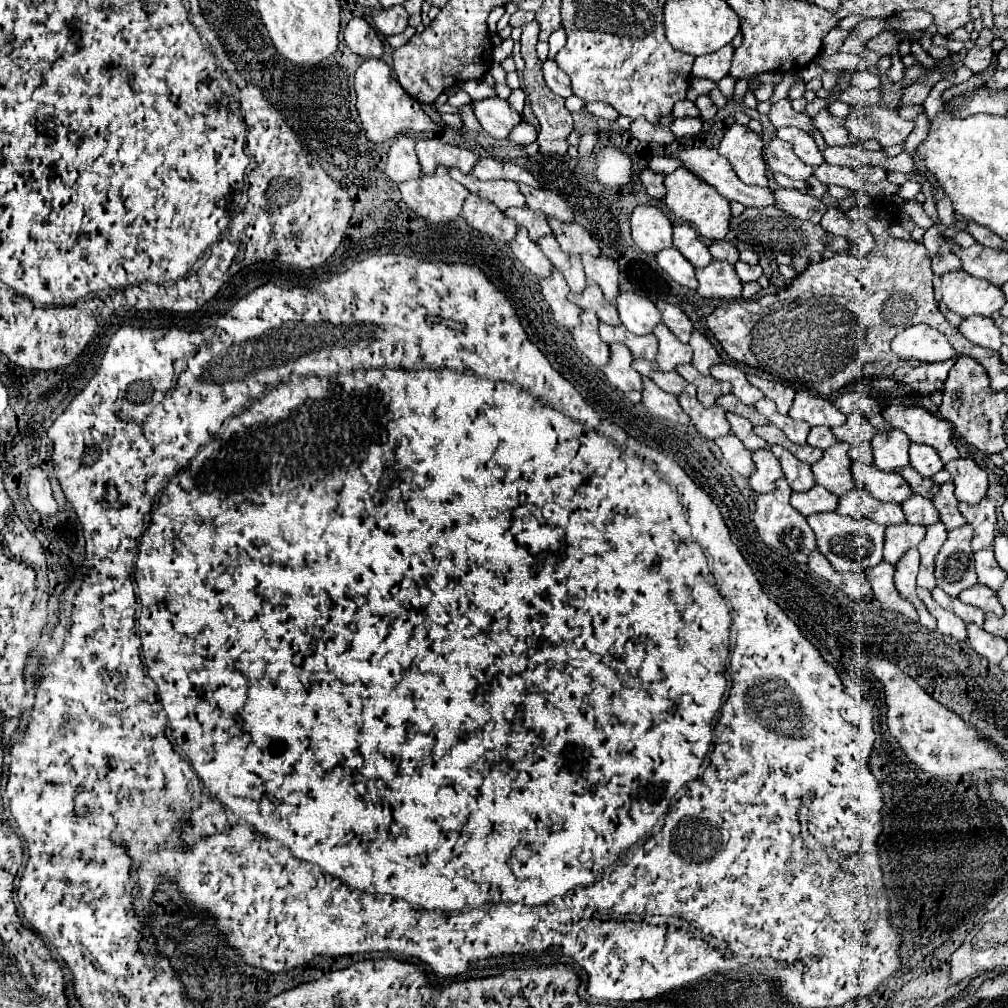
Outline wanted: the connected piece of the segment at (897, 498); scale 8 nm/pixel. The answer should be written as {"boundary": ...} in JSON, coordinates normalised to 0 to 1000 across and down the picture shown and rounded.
{"boundary":[[[847,458],[847,476],[851,482],[857,482],[867,494],[875,498],[897,498],[905,486],[891,468],[875,468],[867,460]]]}

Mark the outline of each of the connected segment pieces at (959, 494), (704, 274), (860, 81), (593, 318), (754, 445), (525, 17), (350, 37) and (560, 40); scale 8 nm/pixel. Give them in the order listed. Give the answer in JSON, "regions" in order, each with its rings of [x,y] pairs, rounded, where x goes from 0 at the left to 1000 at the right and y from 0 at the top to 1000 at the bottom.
{"regions":[[[[950,454],[937,460],[948,482],[948,494],[958,500],[970,500],[980,486],[980,470],[962,454]]],[[[706,258],[700,266],[690,266],[690,276],[694,280],[692,292],[698,296],[734,296],[736,280],[720,258]]],[[[861,69],[849,71],[845,83],[847,83],[851,89],[865,89],[865,87],[873,87],[873,73],[867,73],[867,71],[861,71]]],[[[577,308],[575,317],[577,319],[571,325],[567,325],[567,335],[573,343],[573,347],[581,355],[585,355],[585,359],[589,363],[603,361],[605,349],[603,349],[603,341],[597,339],[597,335],[593,333],[593,313],[591,313],[591,310]]],[[[720,409],[720,417],[722,417],[722,421],[726,423],[726,431],[732,433],[732,437],[734,437],[744,448],[748,448],[748,446],[752,446],[752,444],[760,444],[760,438],[758,438],[754,433],[748,431],[746,421],[744,421],[740,415],[736,415],[736,413],[732,413],[732,411]]],[[[512,10],[512,12],[506,16],[506,28],[516,28],[516,26],[520,26],[522,22],[528,22],[528,20],[530,20],[530,12]]],[[[353,17],[345,22],[341,39],[351,54],[359,58],[379,58],[379,50],[381,50],[379,40],[360,17]]],[[[556,28],[556,30],[552,30],[548,36],[544,39],[545,44],[545,54],[543,59],[550,59],[552,56],[552,52],[554,52],[554,48],[558,48],[558,44],[560,44],[560,30]]]]}

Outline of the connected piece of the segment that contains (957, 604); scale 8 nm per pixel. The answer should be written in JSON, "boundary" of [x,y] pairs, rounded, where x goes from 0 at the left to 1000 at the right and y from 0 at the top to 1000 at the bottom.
{"boundary":[[[944,593],[940,605],[948,607],[948,611],[954,611],[954,615],[956,615],[958,619],[960,619],[960,617],[966,617],[966,619],[970,619],[970,621],[976,619],[976,607],[970,605],[970,603],[966,603],[966,601],[962,601],[962,599],[952,597],[950,593]]]}

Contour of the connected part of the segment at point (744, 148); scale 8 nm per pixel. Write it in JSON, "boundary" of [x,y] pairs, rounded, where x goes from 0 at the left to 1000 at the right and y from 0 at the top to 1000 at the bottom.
{"boundary":[[[728,123],[716,137],[712,151],[726,163],[738,183],[762,185],[760,163],[756,157],[756,137],[742,125]]]}

